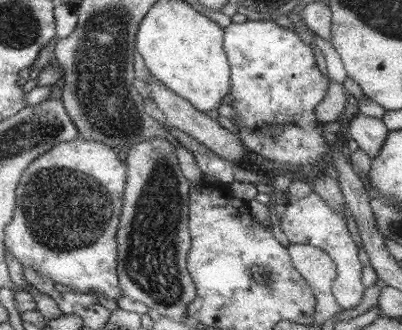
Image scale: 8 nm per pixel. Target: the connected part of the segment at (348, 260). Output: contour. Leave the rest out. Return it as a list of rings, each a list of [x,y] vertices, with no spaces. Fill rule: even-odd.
[[[313,192],[298,202],[286,204],[280,210],[280,228],[291,244],[312,245],[324,251],[334,261],[337,277],[331,291],[337,303],[344,310],[348,310],[356,308],[362,302],[364,284],[362,284],[362,264],[358,262],[358,248],[352,242],[346,222],[342,222],[340,215],[342,214],[334,214],[334,209],[326,203],[323,197]]]

